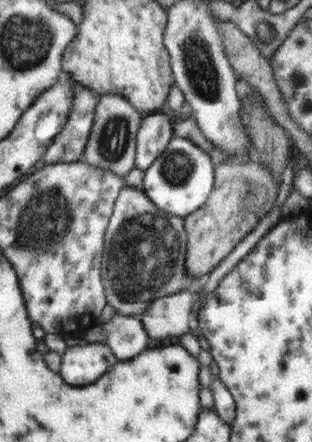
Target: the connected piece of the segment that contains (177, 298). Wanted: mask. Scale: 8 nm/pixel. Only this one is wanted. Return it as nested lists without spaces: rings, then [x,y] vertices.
[[[179,291],[153,301],[143,313],[137,316],[144,323],[148,335],[177,336],[187,332],[187,318],[193,306],[193,293]]]

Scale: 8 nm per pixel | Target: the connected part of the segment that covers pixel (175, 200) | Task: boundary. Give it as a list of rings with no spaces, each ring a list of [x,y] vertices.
[[[172,136],[165,150],[144,170],[139,189],[159,210],[173,217],[184,219],[207,200],[211,190],[211,180],[215,180],[213,164],[201,147],[191,144],[181,137]]]

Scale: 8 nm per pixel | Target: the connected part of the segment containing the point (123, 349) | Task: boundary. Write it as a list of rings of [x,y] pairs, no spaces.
[[[114,312],[110,319],[102,321],[100,325],[105,344],[111,348],[118,361],[137,357],[147,348],[147,336],[135,316],[127,318],[127,315],[119,316],[119,313]]]

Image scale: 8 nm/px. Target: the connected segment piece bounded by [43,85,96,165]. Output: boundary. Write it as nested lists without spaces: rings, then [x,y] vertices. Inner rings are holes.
[[[72,86],[72,105],[64,128],[52,138],[52,143],[45,150],[44,164],[69,163],[82,160],[88,143],[88,135],[92,127],[95,109],[95,98],[91,96],[87,87]]]

